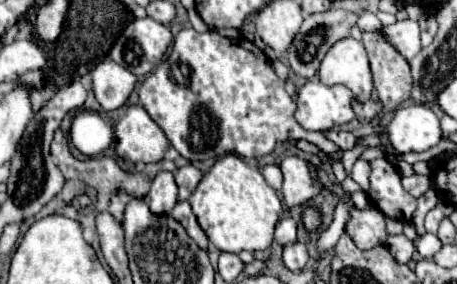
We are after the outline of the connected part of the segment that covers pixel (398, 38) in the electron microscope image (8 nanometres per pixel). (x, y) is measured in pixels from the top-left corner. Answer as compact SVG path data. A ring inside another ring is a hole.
M396 21L394 25L382 27L382 35L386 41L406 59L410 61L414 55L418 55L420 47L420 27L414 25L414 21Z

